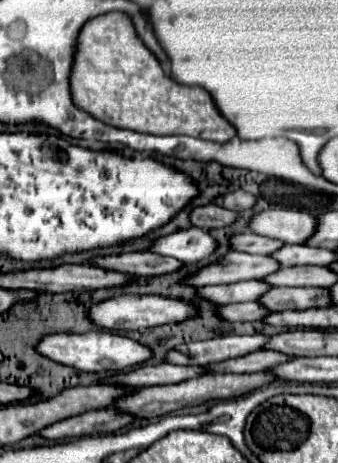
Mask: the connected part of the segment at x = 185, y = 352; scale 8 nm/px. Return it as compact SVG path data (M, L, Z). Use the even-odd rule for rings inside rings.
M226 335L214 337L206 341L192 341L184 345L176 345L172 351L166 353L166 363L172 365L208 365L224 359L232 359L236 355L258 351L266 335Z

